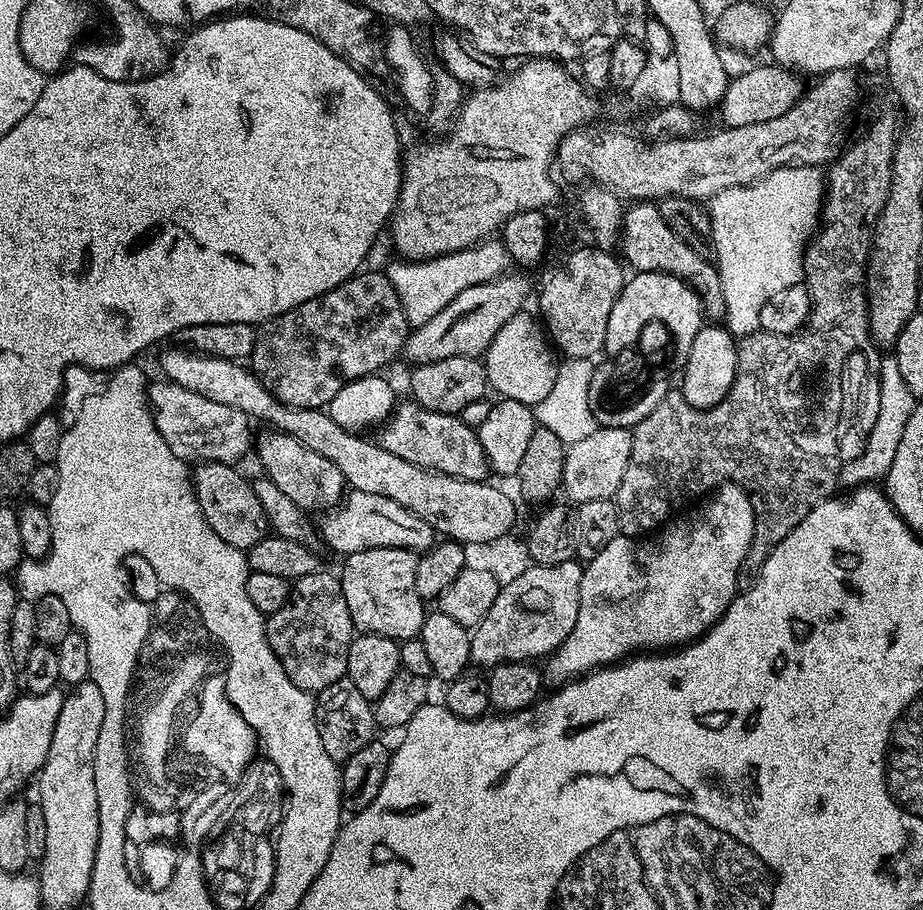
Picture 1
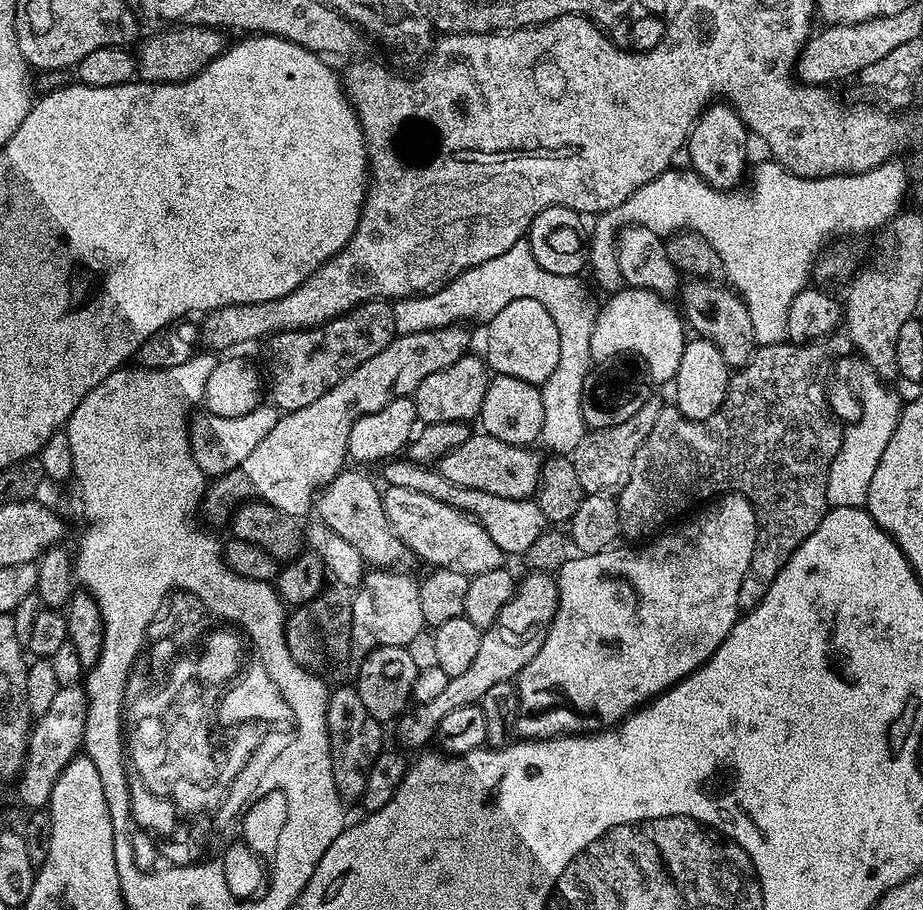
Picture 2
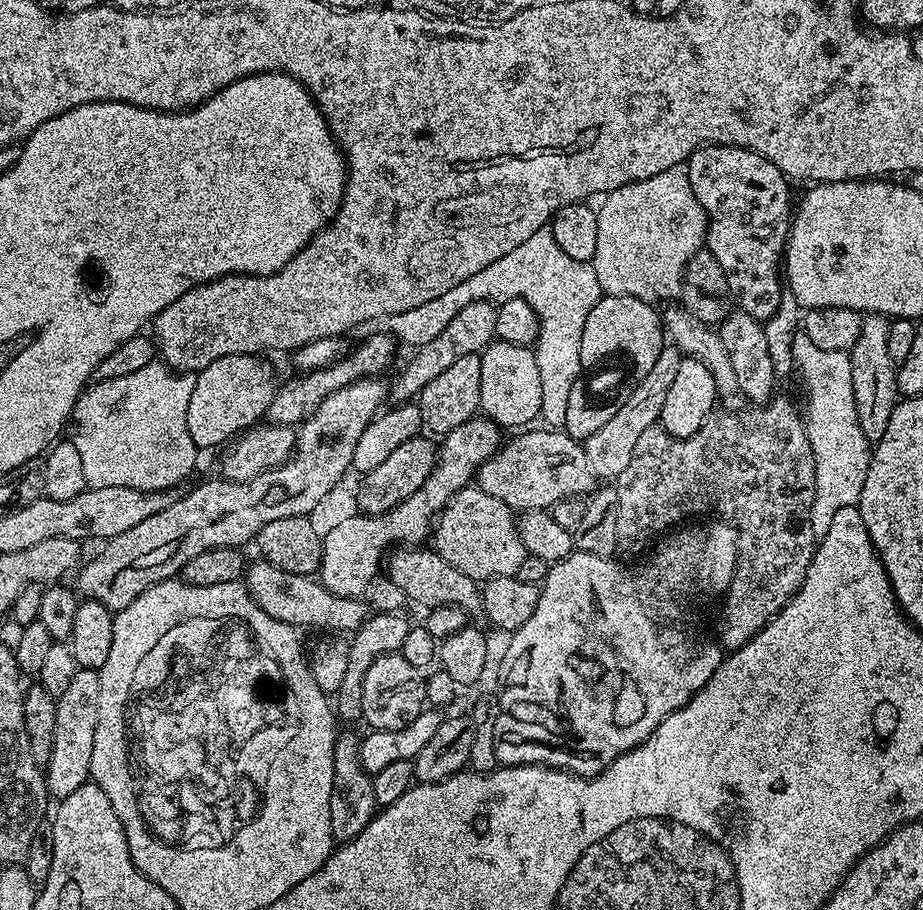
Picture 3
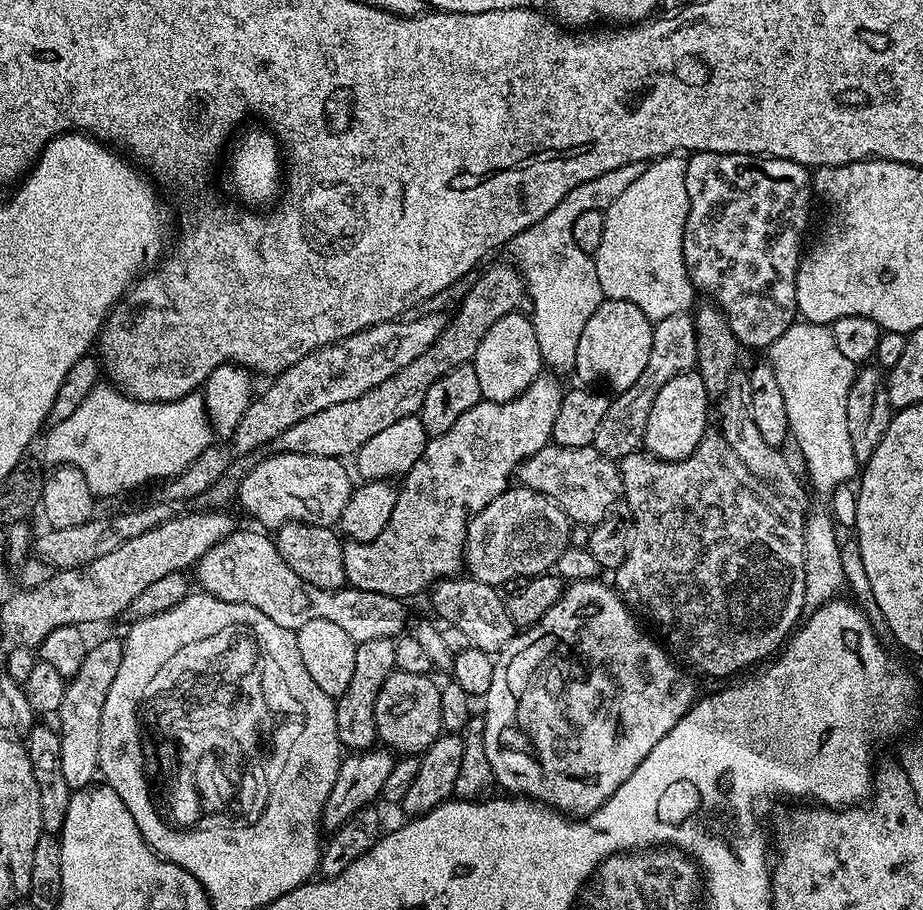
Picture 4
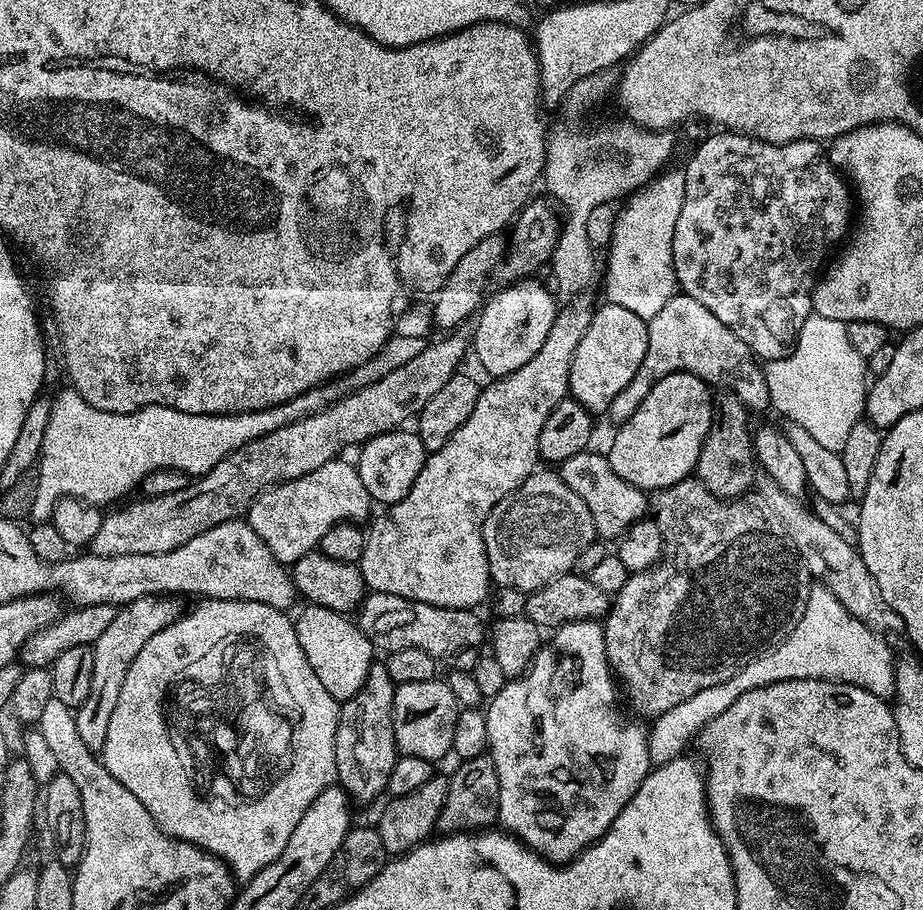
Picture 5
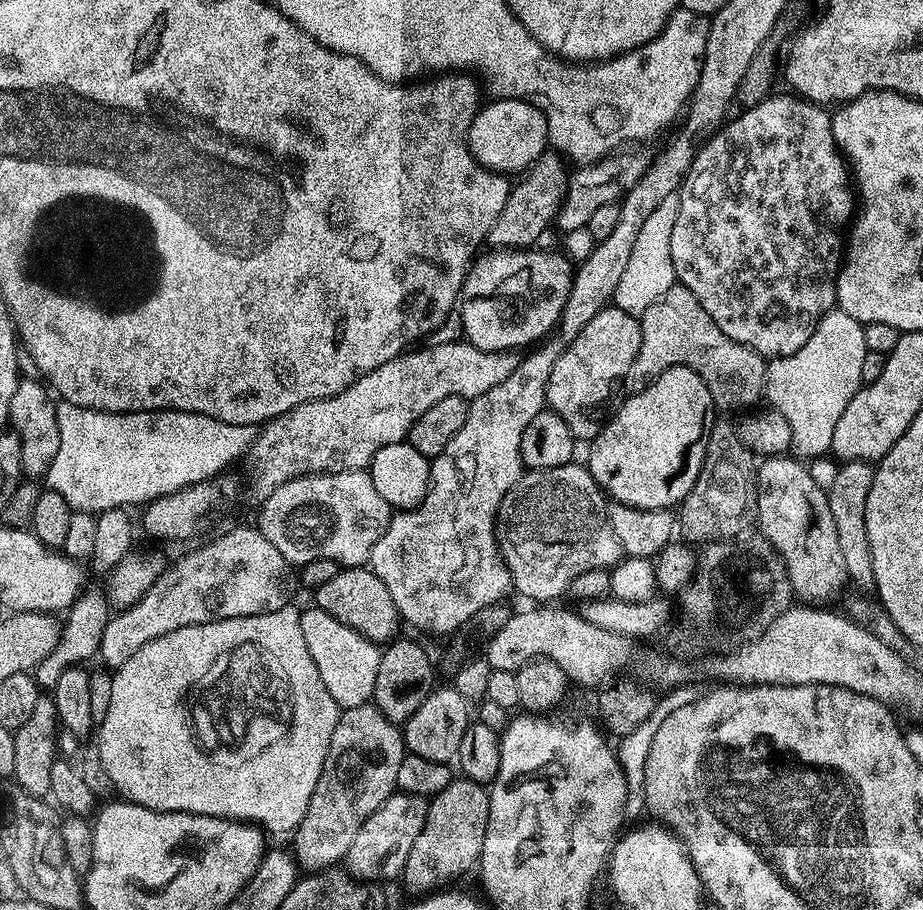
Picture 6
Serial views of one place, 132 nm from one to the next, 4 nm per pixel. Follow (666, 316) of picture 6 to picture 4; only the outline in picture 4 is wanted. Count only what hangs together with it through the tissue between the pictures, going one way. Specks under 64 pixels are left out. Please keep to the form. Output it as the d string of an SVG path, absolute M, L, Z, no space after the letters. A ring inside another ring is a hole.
M683 312L655 321L650 342L650 362L646 362L646 370L638 374L638 382L634 382L634 386L609 399L608 409L602 417L602 426L598 426L598 434L594 434L591 447L598 449L606 458L617 462L626 454L637 451L644 443L650 406L654 406L658 390L666 386L670 378L681 376L683 372L691 372L695 368L696 325L693 317L688 312Z

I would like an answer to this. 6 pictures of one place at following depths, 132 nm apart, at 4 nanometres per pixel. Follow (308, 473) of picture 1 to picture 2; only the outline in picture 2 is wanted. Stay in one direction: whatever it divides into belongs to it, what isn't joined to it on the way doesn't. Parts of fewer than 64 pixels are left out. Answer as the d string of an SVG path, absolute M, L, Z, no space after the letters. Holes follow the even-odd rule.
M345 470L335 476L325 488L321 488L315 501L314 512L318 520L332 528L337 536L344 538L358 550L365 565L376 570L396 570L410 560L410 550L394 534L384 513L381 489L367 476L367 471Z

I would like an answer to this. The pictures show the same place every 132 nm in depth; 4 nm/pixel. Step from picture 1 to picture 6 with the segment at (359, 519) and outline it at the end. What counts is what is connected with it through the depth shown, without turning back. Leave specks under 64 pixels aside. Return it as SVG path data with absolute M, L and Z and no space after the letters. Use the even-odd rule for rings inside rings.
M573 462L571 464L563 464L557 468L537 468L535 470L525 471L520 480L512 487L512 490L505 494L504 501L500 504L500 513L496 515L496 534L500 541L500 553L504 556L504 561L508 564L508 569L512 574L512 583L515 591L521 592L524 596L529 596L532 602L556 602L561 595L567 593L568 587L574 582L574 578L578 578L578 574L586 574L586 570L598 570L599 568L607 568L609 570L616 567L625 555L623 546L618 542L618 538L614 534L614 530L610 526L610 518L608 517L609 505L606 501L606 493L601 488L600 483L589 474L587 467L583 463Z

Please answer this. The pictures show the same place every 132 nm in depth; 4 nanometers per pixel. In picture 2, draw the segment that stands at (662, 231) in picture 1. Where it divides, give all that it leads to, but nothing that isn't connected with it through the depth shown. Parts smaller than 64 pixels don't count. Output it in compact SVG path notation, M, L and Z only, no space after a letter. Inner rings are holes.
M688 278L678 289L678 300L684 303L683 315L686 324L692 328L697 337L714 342L718 346L718 354L728 363L729 369L744 368L753 359L758 345L754 338L754 326L750 326L750 314L743 299L731 287L714 280L697 280ZM688 315L688 316L687 316Z

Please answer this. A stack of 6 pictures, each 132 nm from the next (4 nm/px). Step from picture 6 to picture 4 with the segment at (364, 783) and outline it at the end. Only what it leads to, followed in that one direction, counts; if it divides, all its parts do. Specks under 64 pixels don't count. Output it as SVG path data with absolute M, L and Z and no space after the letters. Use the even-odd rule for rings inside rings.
M370 638L370 642L356 645L354 672L350 677L350 684L336 700L338 738L345 749L367 750L377 743L374 702L378 698L378 690L382 690L382 682L386 682L386 678L390 678L390 674L397 671L394 662L395 645L395 639L386 638Z

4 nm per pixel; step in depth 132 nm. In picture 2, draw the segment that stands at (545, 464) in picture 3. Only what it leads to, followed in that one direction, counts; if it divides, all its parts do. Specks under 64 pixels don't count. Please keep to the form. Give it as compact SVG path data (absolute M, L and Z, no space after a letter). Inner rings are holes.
M474 434L466 442L462 442L460 448L450 450L445 456L443 456L438 462L438 471L442 478L446 478L454 486L466 486L470 490L482 490L486 494L498 494L498 498L514 498L515 500L531 500L537 495L537 488L540 484L540 469L542 465L542 456L536 453L537 449L532 446L525 446L522 444L511 444L510 442L502 442L498 438L489 436L487 434Z

